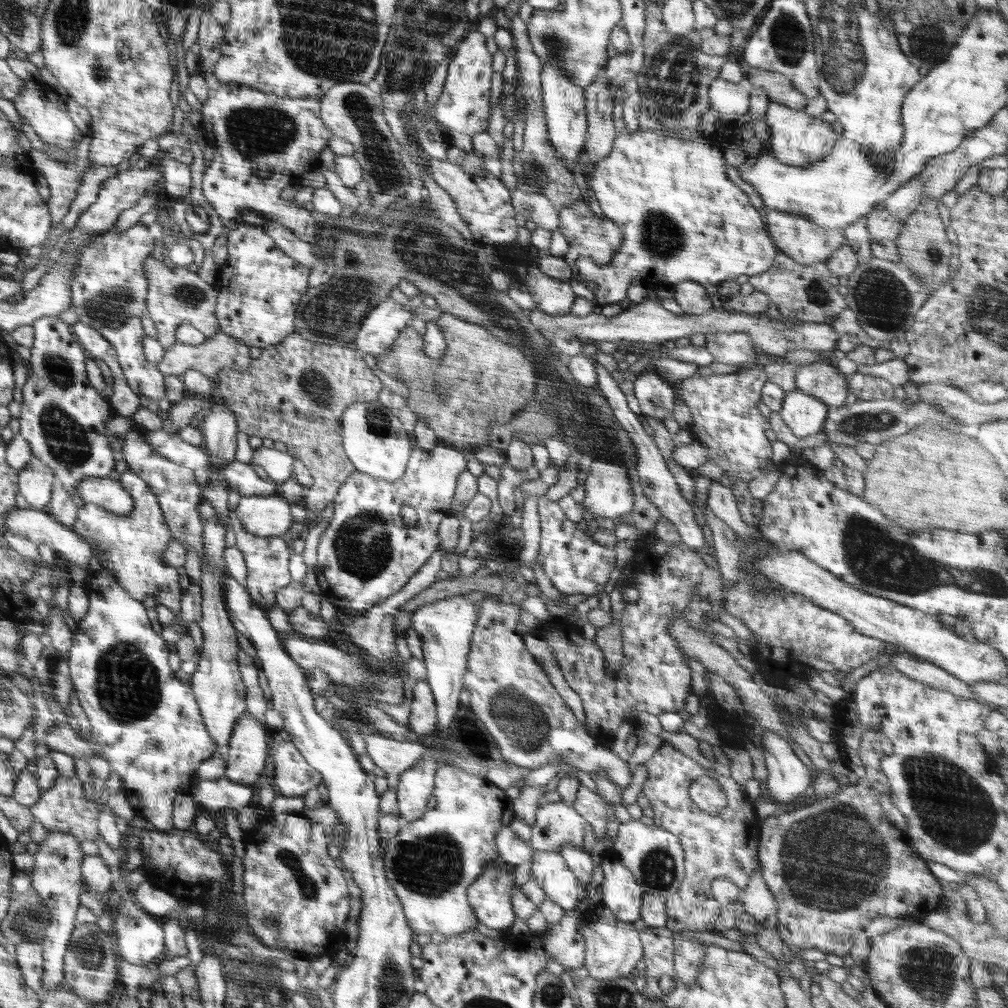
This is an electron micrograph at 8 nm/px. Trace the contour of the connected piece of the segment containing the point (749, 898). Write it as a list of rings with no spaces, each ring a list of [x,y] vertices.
[[[761,868],[756,870],[756,874],[750,878],[748,886],[742,889],[742,894],[738,896],[743,903],[748,915],[752,915],[756,922],[763,924],[767,916],[776,915],[776,901],[768,885],[764,882]]]

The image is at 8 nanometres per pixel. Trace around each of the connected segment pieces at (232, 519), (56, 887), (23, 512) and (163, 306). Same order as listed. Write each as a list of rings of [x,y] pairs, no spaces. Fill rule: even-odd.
[[[230,512],[229,514],[229,522],[236,536],[235,546],[242,551],[247,566],[246,584],[248,592],[252,599],[257,602],[258,606],[266,612],[272,606],[277,605],[275,599],[276,592],[282,590],[284,586],[288,586],[292,582],[290,570],[296,562],[292,559],[288,541],[284,541],[279,536],[261,537],[250,534],[241,525],[238,516],[234,512]]]
[[[48,831],[44,841],[38,843],[38,850],[34,854],[34,866],[30,871],[32,886],[40,894],[42,902],[46,902],[46,909],[50,921],[42,939],[43,948],[43,975],[40,989],[52,991],[52,989],[64,988],[63,958],[67,951],[69,939],[72,932],[78,925],[76,913],[80,904],[82,890],[87,890],[84,877],[81,873],[81,866],[84,860],[84,853],[80,848],[78,840],[74,839],[72,833],[60,833]]]
[[[14,507],[6,513],[4,524],[12,534],[28,538],[37,545],[50,545],[58,556],[79,567],[94,563],[90,545],[71,527],[60,524],[47,510]]]
[[[155,246],[152,254],[144,259],[144,274],[148,276],[147,316],[156,327],[156,340],[164,350],[170,348],[175,343],[176,328],[183,323],[194,326],[207,338],[212,338],[219,328],[215,316],[218,292],[214,283],[204,282],[197,273],[191,272],[187,267],[170,267],[164,260],[158,261],[160,257],[159,246]]]

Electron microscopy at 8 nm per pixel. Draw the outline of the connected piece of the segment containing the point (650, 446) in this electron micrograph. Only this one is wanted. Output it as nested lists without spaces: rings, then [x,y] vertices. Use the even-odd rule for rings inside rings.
[[[594,362],[594,367],[596,367],[595,371],[596,374],[598,374],[598,376],[596,376],[596,388],[598,389],[598,392],[606,398],[614,416],[616,416],[616,420],[622,424],[622,428],[628,432],[628,436],[630,436],[630,440],[632,440],[632,444],[634,444],[633,448],[635,449],[637,457],[636,473],[638,474],[640,484],[642,485],[642,492],[644,492],[650,502],[654,503],[654,505],[660,509],[662,517],[670,520],[670,522],[676,525],[678,534],[681,536],[681,541],[684,544],[688,545],[693,550],[698,550],[698,548],[704,546],[704,550],[710,550],[710,554],[714,556],[716,551],[714,550],[713,545],[706,545],[702,527],[696,525],[696,522],[694,522],[694,510],[692,509],[691,502],[684,498],[682,493],[680,493],[680,488],[678,488],[676,479],[674,479],[674,476],[670,473],[668,464],[666,463],[666,460],[664,460],[664,456],[662,456],[660,450],[657,448],[653,437],[646,433],[644,427],[642,427],[642,423],[640,423],[640,420],[638,419],[638,415],[629,408],[626,395],[620,390],[616,380],[610,376],[608,370],[598,362]]]

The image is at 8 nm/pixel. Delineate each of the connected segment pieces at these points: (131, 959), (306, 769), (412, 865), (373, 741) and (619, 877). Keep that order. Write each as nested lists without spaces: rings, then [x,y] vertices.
[[[100,838],[95,840],[99,846],[99,852],[106,866],[108,866],[110,873],[112,874],[112,890],[114,892],[114,903],[117,906],[118,915],[113,924],[116,930],[118,953],[125,961],[138,966],[146,966],[148,962],[154,960],[154,958],[164,957],[166,952],[165,937],[163,934],[163,926],[154,918],[153,914],[148,911],[144,912],[142,908],[136,908],[134,906],[134,900],[132,900],[132,892],[128,891],[127,880],[123,880],[120,874],[120,864],[122,862],[122,854],[120,851],[112,849],[106,842]]]
[[[285,730],[273,732],[267,738],[267,741],[267,745],[270,746],[267,756],[272,758],[272,764],[268,764],[268,773],[270,774],[270,781],[279,796],[301,797],[306,792],[317,789],[319,784],[323,782],[320,772],[306,762],[306,759],[300,754]]]
[[[444,764],[436,770],[433,796],[438,804],[428,810],[422,818],[412,823],[404,822],[398,834],[388,840],[383,856],[384,870],[390,888],[402,904],[402,912],[415,935],[440,933],[451,938],[464,932],[475,930],[478,925],[472,906],[468,902],[467,890],[486,868],[490,860],[496,859],[496,832],[509,826],[514,820],[513,800],[508,798],[507,790],[494,786],[486,777],[472,775],[454,766]]]
[[[371,729],[362,731],[362,735],[370,758],[386,772],[389,789],[396,790],[400,774],[412,769],[426,753],[423,743],[412,736],[408,736],[406,741],[398,741]]]
[[[602,860],[602,903],[622,922],[634,923],[640,918],[643,886],[636,881],[632,871],[620,860]]]

